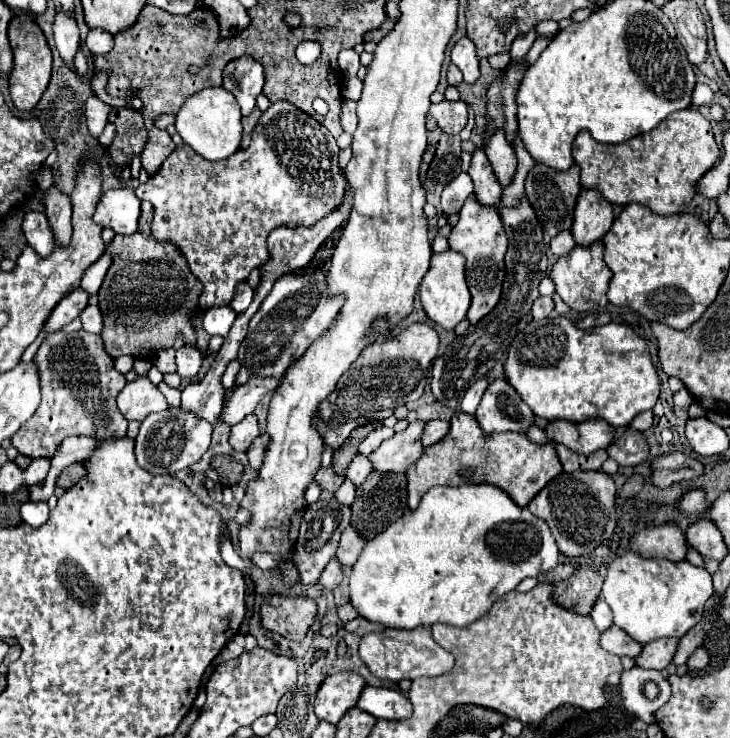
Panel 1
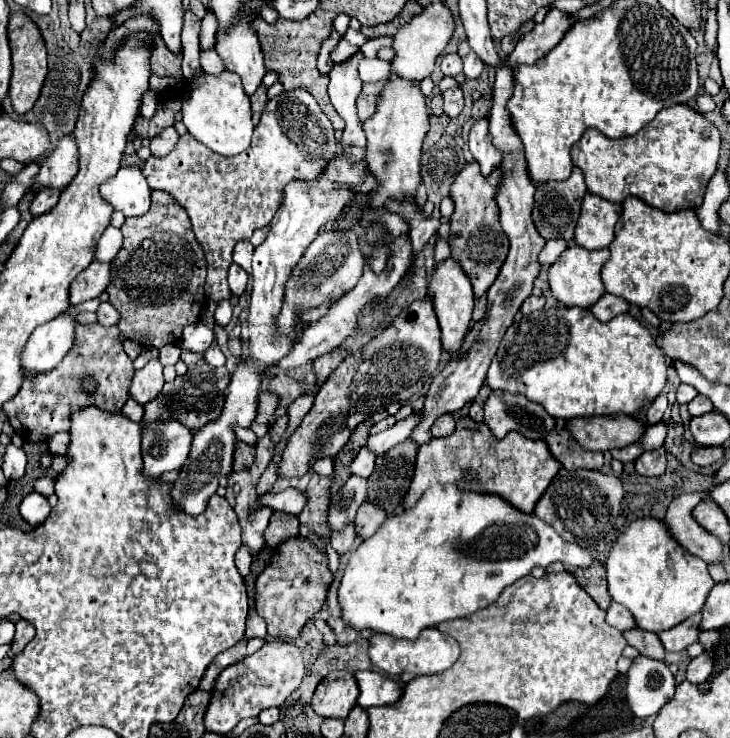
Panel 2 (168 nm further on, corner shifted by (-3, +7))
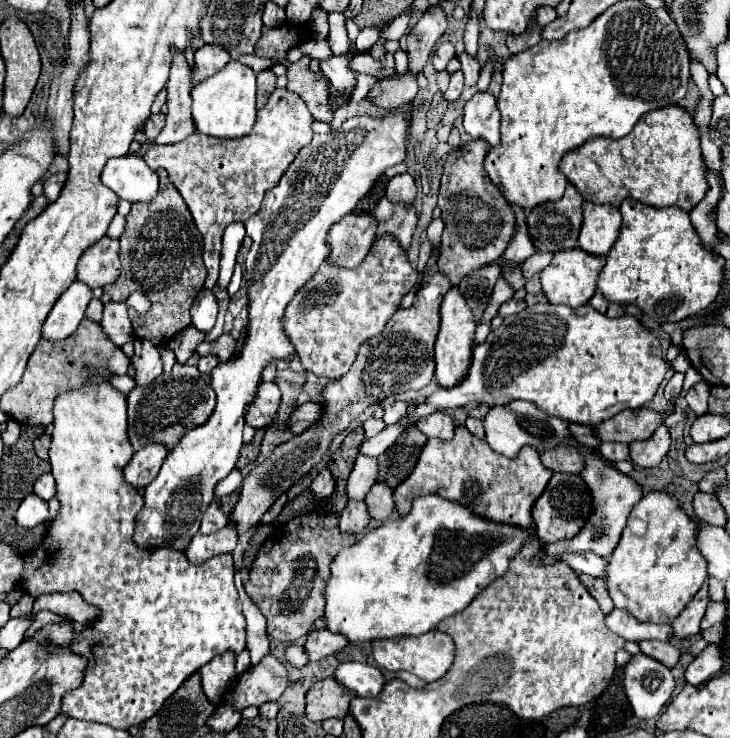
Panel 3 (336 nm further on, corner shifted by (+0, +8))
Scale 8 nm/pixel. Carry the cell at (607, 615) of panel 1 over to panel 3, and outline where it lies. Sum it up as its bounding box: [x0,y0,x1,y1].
[606,608,672,642]

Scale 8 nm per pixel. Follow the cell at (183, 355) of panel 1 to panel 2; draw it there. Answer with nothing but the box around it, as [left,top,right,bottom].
[179,321,213,353]

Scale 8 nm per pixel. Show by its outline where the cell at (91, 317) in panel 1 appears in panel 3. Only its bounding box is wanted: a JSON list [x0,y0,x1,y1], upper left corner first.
[102,302,132,346]

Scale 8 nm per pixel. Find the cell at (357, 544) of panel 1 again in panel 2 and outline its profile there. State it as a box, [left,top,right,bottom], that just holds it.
[355,503,385,541]

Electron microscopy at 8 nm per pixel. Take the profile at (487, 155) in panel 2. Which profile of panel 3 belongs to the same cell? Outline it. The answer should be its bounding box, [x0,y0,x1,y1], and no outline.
[464,92,500,146]

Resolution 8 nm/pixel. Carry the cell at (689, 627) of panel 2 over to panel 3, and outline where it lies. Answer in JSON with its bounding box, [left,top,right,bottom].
[674,582,710,638]

